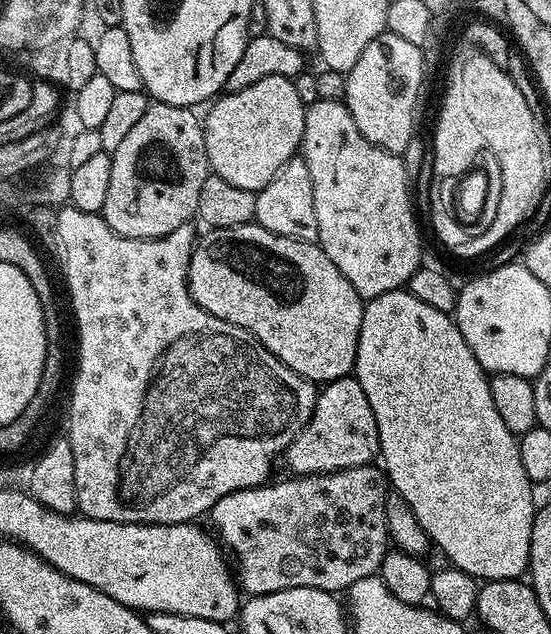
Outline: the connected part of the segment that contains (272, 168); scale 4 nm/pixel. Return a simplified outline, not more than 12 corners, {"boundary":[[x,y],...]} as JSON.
{"boundary":[[289,76],[219,95],[211,173],[257,194],[299,155],[307,107]]}

